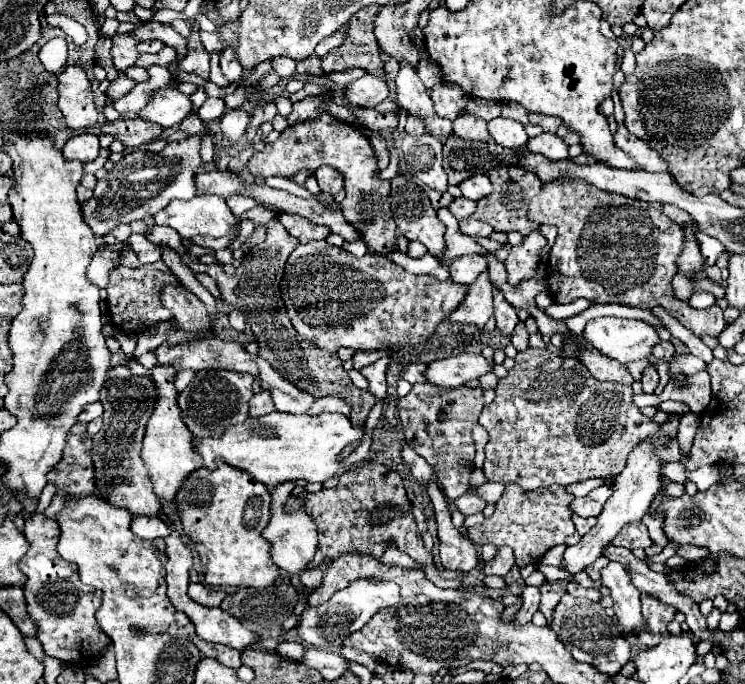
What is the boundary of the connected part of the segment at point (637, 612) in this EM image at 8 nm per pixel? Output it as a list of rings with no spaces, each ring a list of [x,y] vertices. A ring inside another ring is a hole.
[[[610,562],[602,568],[602,584],[610,588],[610,596],[614,598],[614,614],[618,628],[626,634],[634,634],[634,630],[644,628],[640,592],[634,588],[630,576],[620,562]]]

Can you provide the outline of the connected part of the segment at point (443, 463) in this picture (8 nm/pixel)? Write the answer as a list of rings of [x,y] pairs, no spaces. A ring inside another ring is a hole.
[[[414,384],[412,392],[398,402],[402,428],[406,442],[434,466],[438,480],[442,482],[444,494],[450,500],[460,498],[468,490],[468,480],[474,462],[474,440],[472,426],[478,422],[482,412],[482,388],[452,388],[452,392],[440,392],[434,384]]]

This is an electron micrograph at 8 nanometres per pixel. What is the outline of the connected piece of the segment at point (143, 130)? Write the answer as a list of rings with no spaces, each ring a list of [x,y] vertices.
[[[118,118],[114,122],[108,122],[102,126],[102,134],[112,134],[116,140],[120,140],[128,148],[140,148],[142,144],[150,144],[156,138],[162,138],[164,128],[158,124],[148,124],[146,120],[124,120]]]

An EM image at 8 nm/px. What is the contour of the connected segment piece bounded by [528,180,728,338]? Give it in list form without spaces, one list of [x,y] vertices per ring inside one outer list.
[[[552,180],[530,202],[528,218],[558,228],[548,256],[548,284],[558,304],[588,298],[598,304],[618,302],[636,308],[662,306],[696,336],[714,336],[728,326],[720,306],[696,309],[672,296],[670,280],[684,246],[684,232],[660,212],[660,204],[604,192],[586,180]]]

